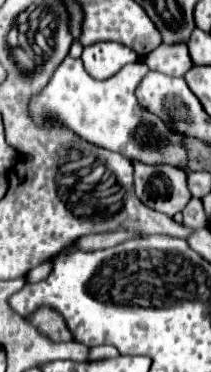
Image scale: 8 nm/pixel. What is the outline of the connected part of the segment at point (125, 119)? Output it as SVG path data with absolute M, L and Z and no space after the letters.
M68 55L56 67L48 85L40 93L30 97L28 105L30 119L36 125L48 125L48 123L62 125L80 139L96 147L122 153L132 161L142 161L146 165L166 163L172 167L186 169L190 159L188 159L188 149L184 147L184 135L180 131L174 131L158 115L150 113L148 109L142 109L142 105L134 95L138 83L142 81L148 69L148 65L142 63L144 61L128 63L110 79L98 81L88 75L80 57L74 59Z

